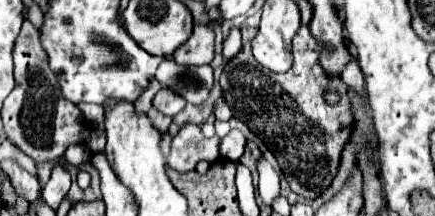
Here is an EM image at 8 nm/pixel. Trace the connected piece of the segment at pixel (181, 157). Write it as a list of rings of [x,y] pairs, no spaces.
[[[184,125],[172,139],[172,149],[168,155],[168,167],[186,173],[196,167],[198,161],[214,163],[218,161],[218,137],[206,139],[198,125]]]

